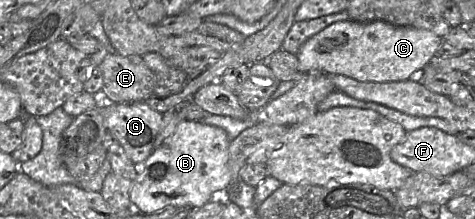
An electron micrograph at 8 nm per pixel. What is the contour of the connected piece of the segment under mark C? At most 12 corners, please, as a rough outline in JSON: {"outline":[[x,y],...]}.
{"outline":[[384,21],[332,23],[299,69],[359,81],[414,78],[443,42]]}

